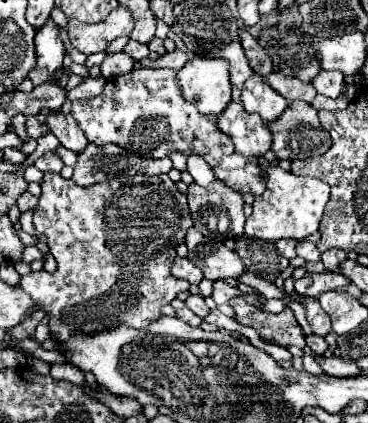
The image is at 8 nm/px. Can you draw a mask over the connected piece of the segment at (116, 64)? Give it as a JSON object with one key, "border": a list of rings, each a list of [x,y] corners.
{"border":[[[124,52],[110,54],[100,65],[101,75],[106,80],[114,79],[132,70],[135,63],[136,61]]]}

